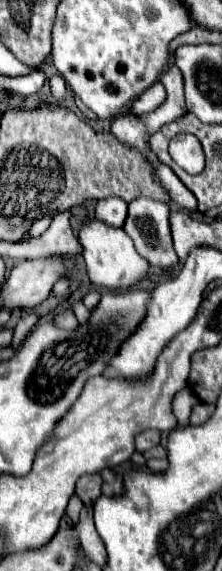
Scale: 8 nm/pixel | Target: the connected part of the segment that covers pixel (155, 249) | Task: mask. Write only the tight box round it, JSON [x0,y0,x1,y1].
[125,197,179,269]

